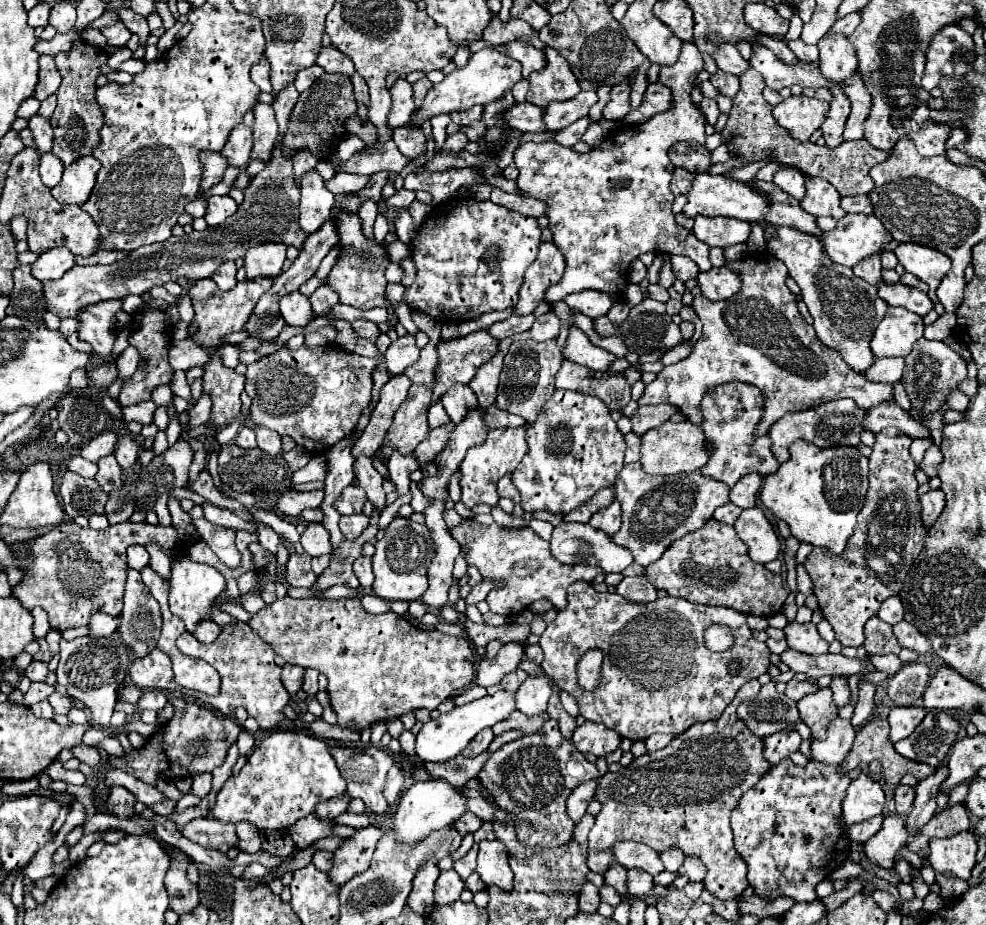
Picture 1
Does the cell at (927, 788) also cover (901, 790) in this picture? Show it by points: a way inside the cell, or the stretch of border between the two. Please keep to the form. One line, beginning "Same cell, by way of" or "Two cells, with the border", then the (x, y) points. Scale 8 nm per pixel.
Two cells, with the border (905, 816), (909, 814), (909, 810), (911, 810), (912, 808), (913, 798), (915, 798), (915, 788)

